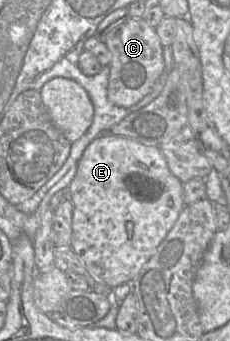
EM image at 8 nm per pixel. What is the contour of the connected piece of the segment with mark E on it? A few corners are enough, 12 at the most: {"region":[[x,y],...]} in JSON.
{"region":[[110,133],[68,188],[71,249],[112,289],[185,207],[159,147]]}

